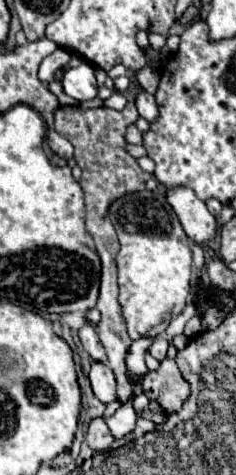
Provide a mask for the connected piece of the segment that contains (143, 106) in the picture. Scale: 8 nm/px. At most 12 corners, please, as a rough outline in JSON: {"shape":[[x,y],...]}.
{"shape":[[139,90],[135,106],[141,118],[157,118],[155,96]]}

